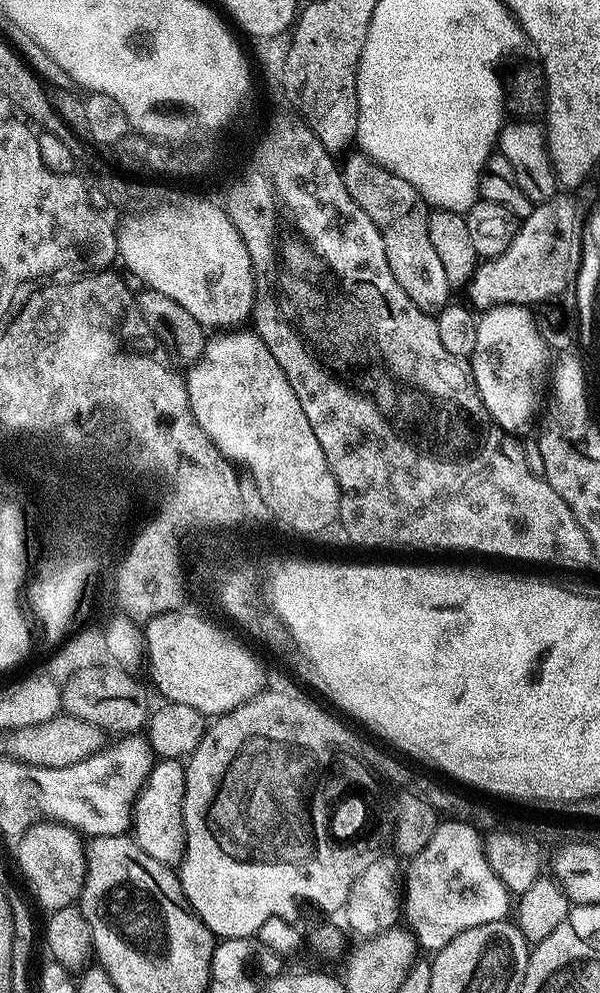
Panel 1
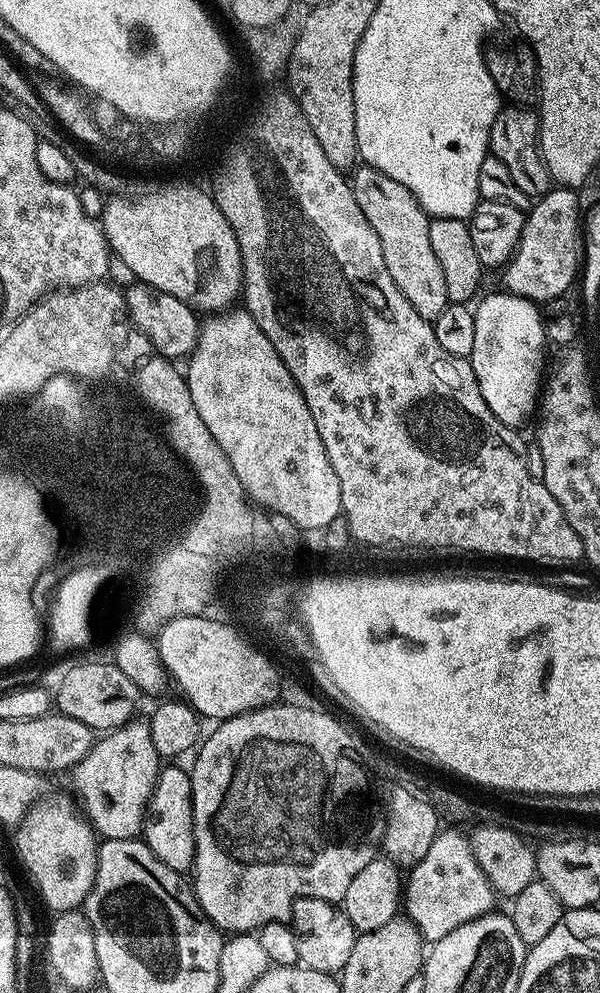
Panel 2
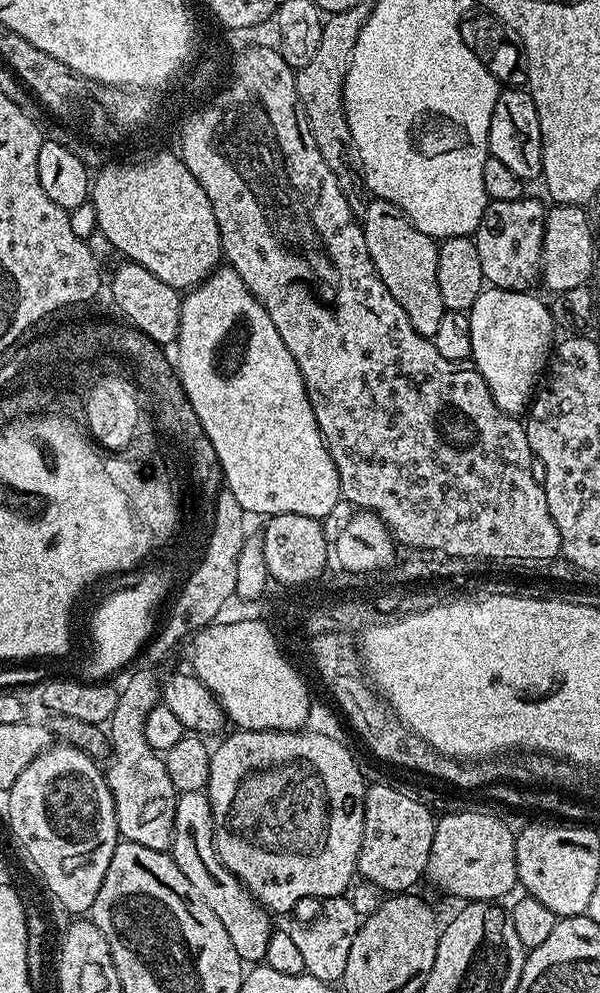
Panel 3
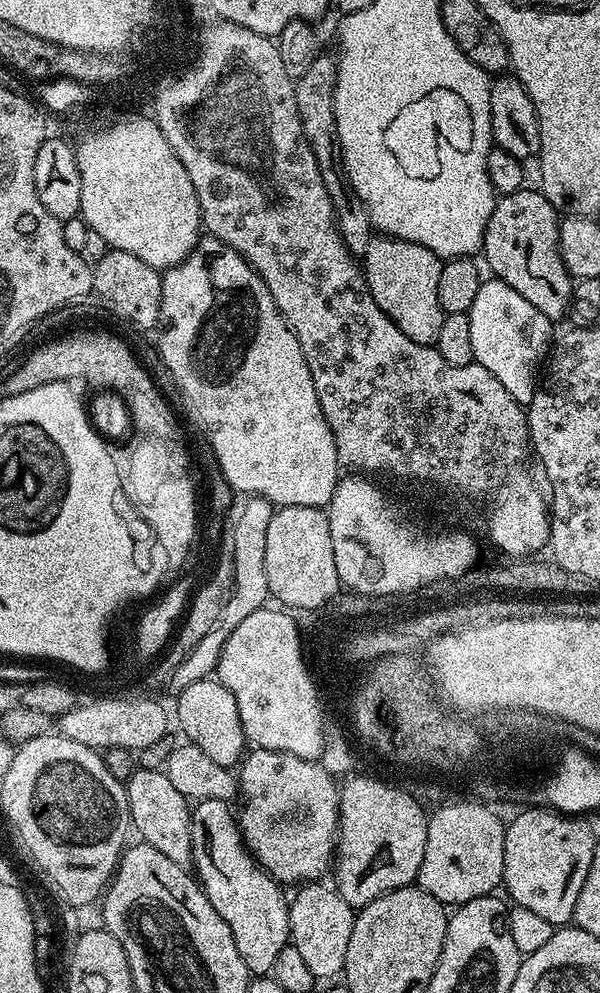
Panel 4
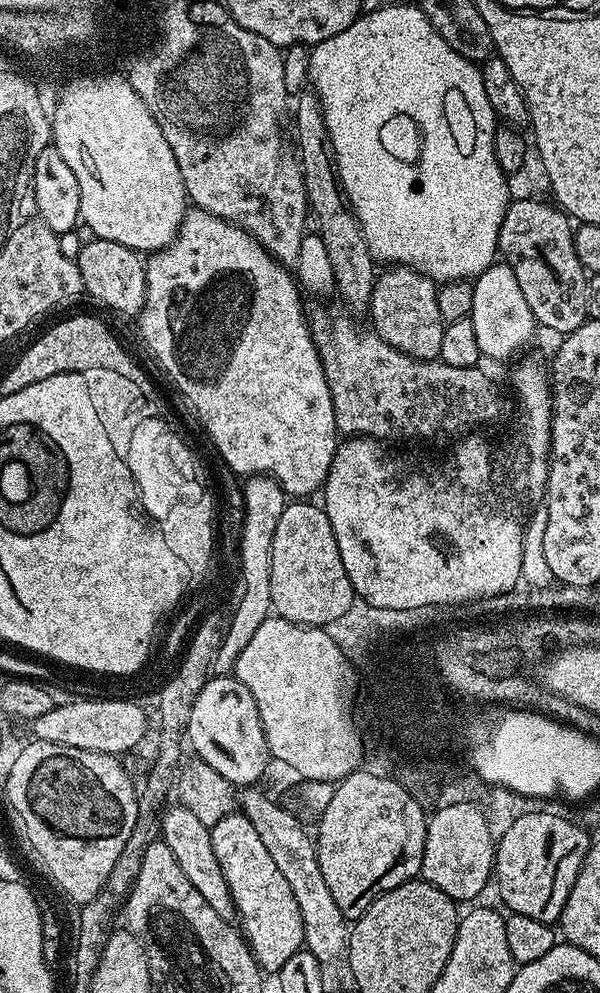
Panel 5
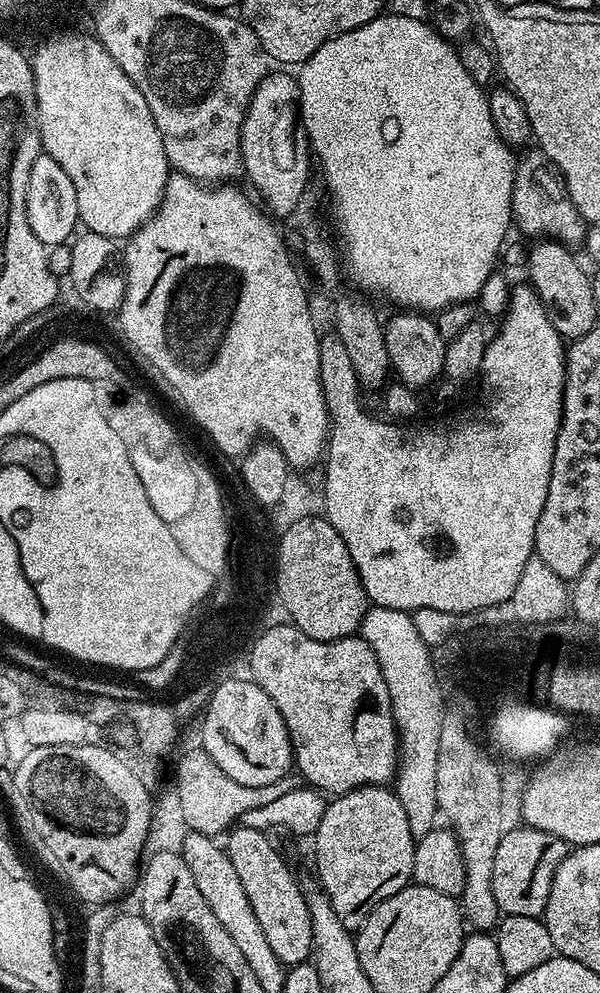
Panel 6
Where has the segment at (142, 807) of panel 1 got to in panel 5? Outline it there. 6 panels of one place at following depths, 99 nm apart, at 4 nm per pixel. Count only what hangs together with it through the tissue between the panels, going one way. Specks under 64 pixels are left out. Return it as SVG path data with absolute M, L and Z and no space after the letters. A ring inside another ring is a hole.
M231 811L210 831L214 858L218 858L226 886L230 886L230 898L236 907L238 927L248 941L256 965L265 974L278 973L288 959L304 948L302 914L298 911L294 893L290 891L290 882L286 882L274 858L270 858L261 836L254 831L250 818L246 818L243 812Z

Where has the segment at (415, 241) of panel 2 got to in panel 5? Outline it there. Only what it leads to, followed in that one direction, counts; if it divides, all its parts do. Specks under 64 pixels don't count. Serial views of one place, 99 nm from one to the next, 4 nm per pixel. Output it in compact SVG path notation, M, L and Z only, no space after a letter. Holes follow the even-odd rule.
M388 266L377 275L372 287L372 297L368 303L367 315L372 315L371 327L384 339L390 342L402 354L410 354L416 360L435 360L442 350L442 330L445 321L438 310L438 298L436 297L437 281L407 266Z

